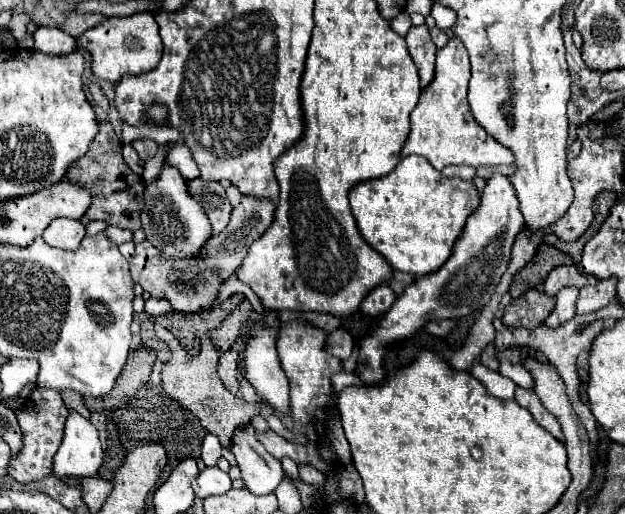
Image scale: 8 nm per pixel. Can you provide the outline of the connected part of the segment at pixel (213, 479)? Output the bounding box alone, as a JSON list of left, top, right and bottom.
[194,468,232,498]

